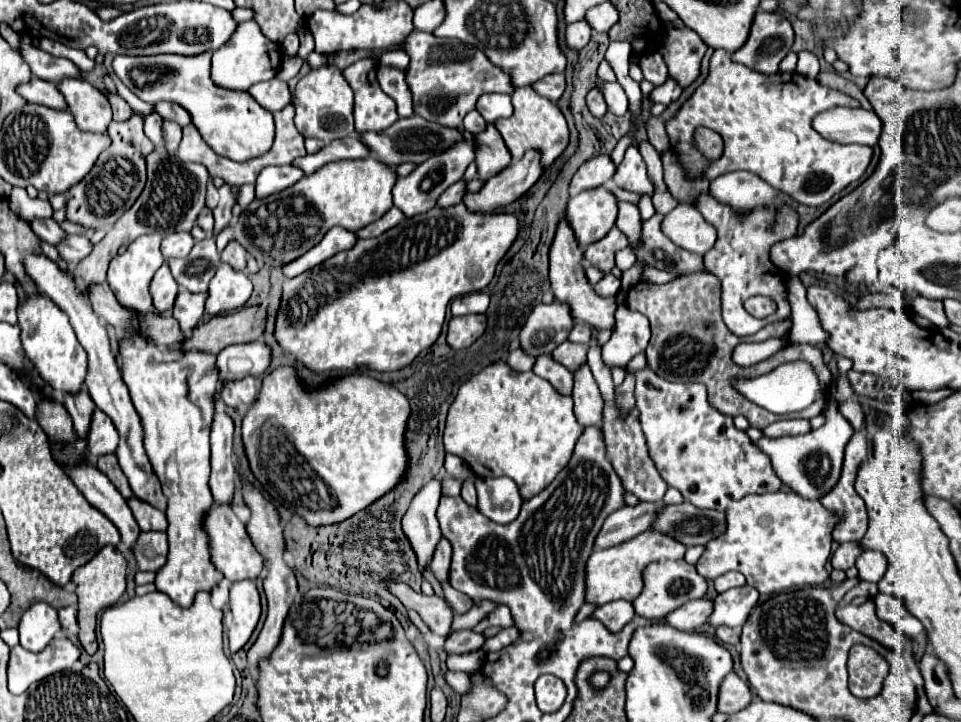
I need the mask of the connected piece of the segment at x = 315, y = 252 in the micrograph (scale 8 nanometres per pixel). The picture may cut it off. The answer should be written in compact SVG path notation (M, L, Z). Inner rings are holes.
M332 227L316 247L312 247L306 255L298 257L296 261L288 263L284 267L284 275L288 279L298 277L306 269L312 269L312 267L320 265L328 257L334 257L336 253L342 253L342 251L352 249L352 245L356 245L356 241L358 241L358 237L356 237L354 231L348 231L344 227Z

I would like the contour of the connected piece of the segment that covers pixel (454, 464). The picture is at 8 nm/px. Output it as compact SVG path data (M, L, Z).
M447 453L445 455L444 467L448 473L460 481L474 481L476 479L476 475L470 469L466 469L464 461L456 455Z

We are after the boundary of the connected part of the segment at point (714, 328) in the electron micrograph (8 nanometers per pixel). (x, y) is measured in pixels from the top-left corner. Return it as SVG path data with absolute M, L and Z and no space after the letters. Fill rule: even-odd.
M692 273L686 277L672 279L664 285L654 285L654 283L638 283L628 291L626 305L632 311L640 311L650 319L652 327L652 339L646 349L648 365L660 373L668 381L696 381L704 383L708 387L708 399L710 403L734 417L734 415L744 415L752 427L764 429L770 423L782 419L782 415L768 413L766 409L758 407L756 403L748 401L742 393L734 389L736 379L754 379L758 375L764 375L772 369L778 367L778 363L783 364L798 359L806 360L816 369L816 375L820 377L822 391L828 391L832 383L832 373L822 361L822 351L818 347L809 344L789 344L780 350L780 361L776 359L776 365L754 365L754 367L738 367L732 361L732 351L738 343L754 343L754 341L764 341L768 337L786 337L788 335L788 321L778 321L756 335L750 337L736 337L722 321L722 311L720 311L720 281L712 273Z

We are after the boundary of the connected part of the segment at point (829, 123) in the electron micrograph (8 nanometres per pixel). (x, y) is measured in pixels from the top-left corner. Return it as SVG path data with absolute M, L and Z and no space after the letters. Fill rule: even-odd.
M832 107L812 119L812 127L834 143L876 145L882 133L882 121L874 111L864 107Z

